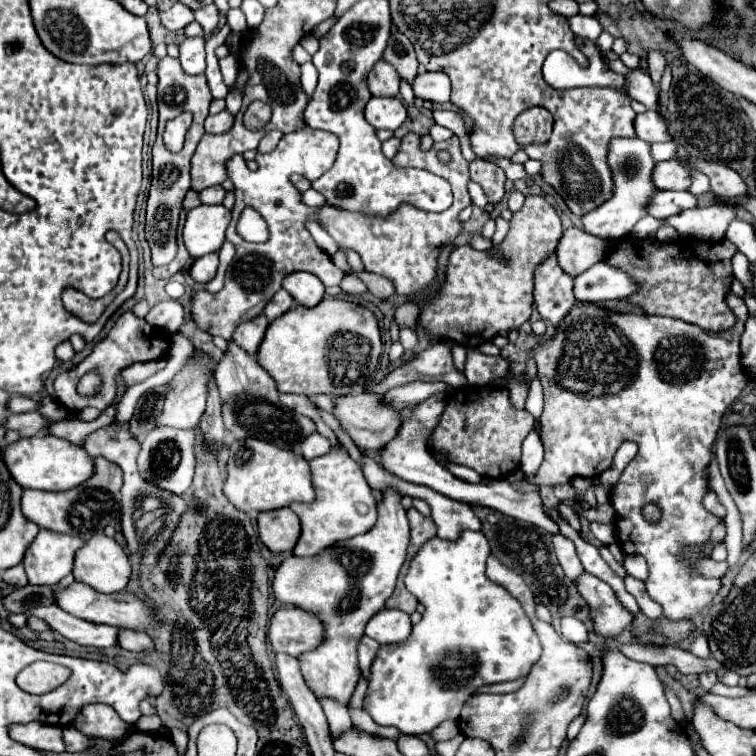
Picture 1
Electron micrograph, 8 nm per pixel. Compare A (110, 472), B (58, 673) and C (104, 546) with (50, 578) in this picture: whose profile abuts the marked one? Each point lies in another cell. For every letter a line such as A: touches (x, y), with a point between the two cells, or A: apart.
A: touches (64, 533)
B: apart
C: touches (74, 557)

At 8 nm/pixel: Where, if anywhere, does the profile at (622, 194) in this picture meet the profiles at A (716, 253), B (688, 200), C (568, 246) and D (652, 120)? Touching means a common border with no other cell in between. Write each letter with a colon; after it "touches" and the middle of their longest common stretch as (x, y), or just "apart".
A: touches (621, 237)
B: touches (648, 202)
C: touches (593, 235)
D: touches (644, 140)

